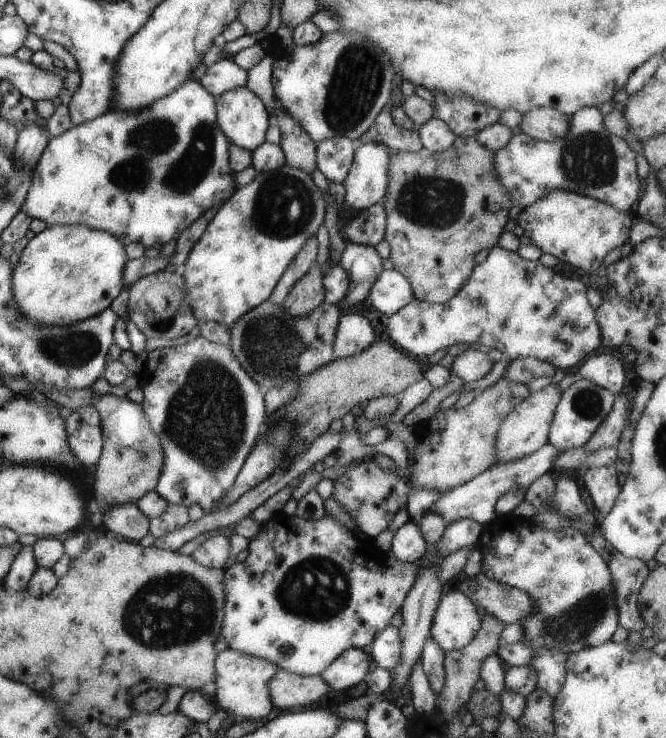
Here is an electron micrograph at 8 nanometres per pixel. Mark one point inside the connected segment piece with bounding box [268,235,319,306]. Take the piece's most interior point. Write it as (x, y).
(307, 256)

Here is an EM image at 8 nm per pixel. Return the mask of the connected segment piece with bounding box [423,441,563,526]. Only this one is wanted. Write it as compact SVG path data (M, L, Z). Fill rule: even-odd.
M548 441L525 458L508 463L496 463L468 483L459 485L447 493L442 493L439 500L436 500L423 512L423 516L431 513L439 515L447 526L461 519L471 519L482 526L492 523L496 517L495 505L500 496L507 491L514 491L518 487L523 488L526 493L539 476L553 472L554 460L562 452Z

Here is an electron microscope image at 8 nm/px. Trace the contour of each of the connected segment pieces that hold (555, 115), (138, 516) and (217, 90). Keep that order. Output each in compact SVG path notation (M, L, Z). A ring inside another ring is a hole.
M536 107L523 114L519 126L528 137L550 141L566 134L570 118L549 107Z
M134 503L106 507L105 510L102 524L111 535L137 543L148 534L149 519Z
M233 59L218 60L206 68L206 74L196 81L218 99L222 94L247 84L247 72L238 67Z

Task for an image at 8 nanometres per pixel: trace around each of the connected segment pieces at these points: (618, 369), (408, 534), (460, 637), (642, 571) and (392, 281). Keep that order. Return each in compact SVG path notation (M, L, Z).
M611 352L594 354L583 361L579 373L581 378L616 395L629 385L630 378L625 372L625 365Z
M408 521L394 532L390 554L404 563L416 563L422 559L429 548L421 538L419 526Z
M449 588L434 614L429 635L446 652L467 646L480 628L480 616L473 601Z
M598 526L594 529L594 533L586 535L585 538L601 555L601 558L604 558L604 561L608 564L616 602L617 621L620 626L623 626L629 632L642 632L645 622L641 618L639 610L639 595L641 587L644 585L646 578L650 575L650 568L648 568L648 564L646 562L640 561L639 559L624 557L624 554L621 554L606 538L603 538Z
M394 268L382 270L373 282L366 301L372 303L382 314L390 317L402 307L407 306L413 298L410 282Z

